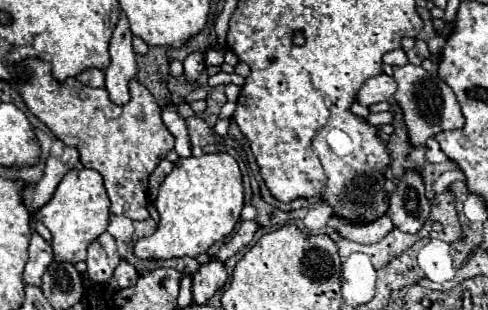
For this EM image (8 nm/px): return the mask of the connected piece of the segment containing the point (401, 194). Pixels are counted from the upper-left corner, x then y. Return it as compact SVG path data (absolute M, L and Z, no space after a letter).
M408 171L400 179L398 189L390 197L388 215L396 229L412 235L418 233L422 225L428 221L430 203L424 195L424 183L416 173Z

